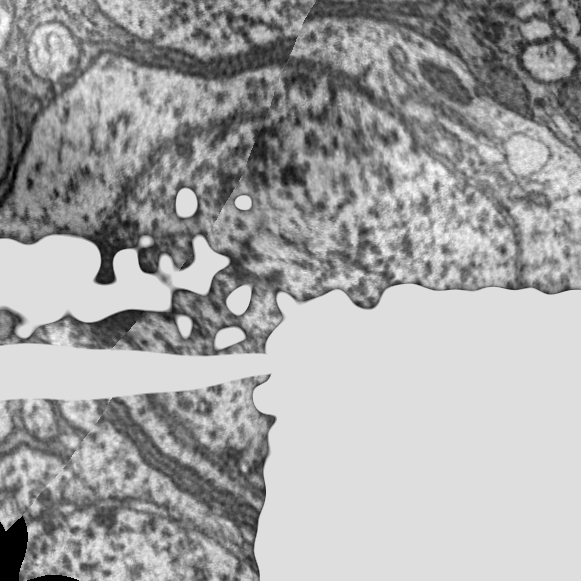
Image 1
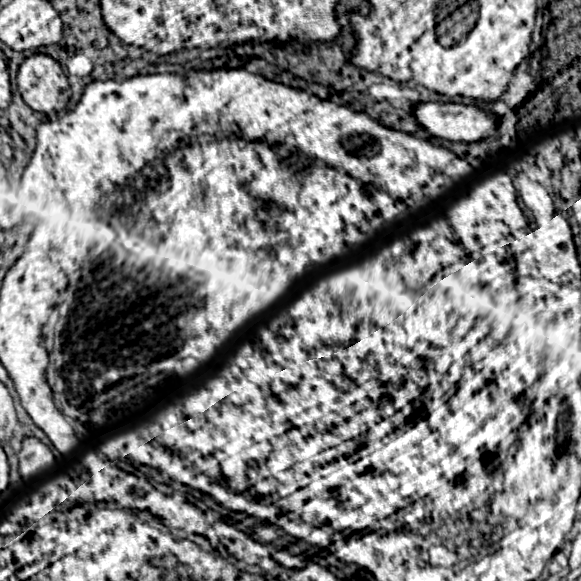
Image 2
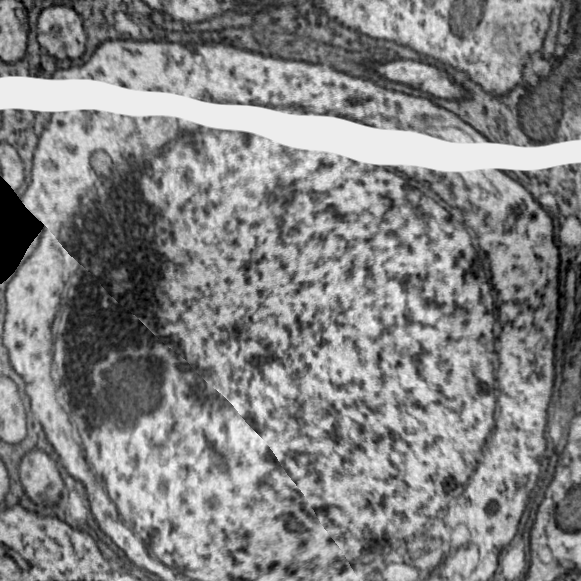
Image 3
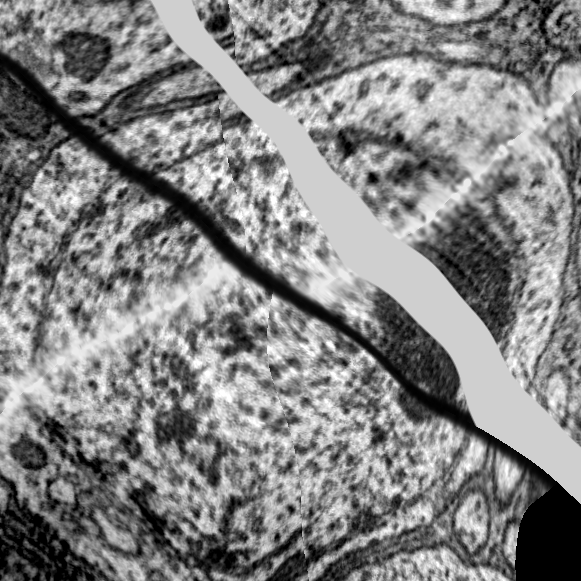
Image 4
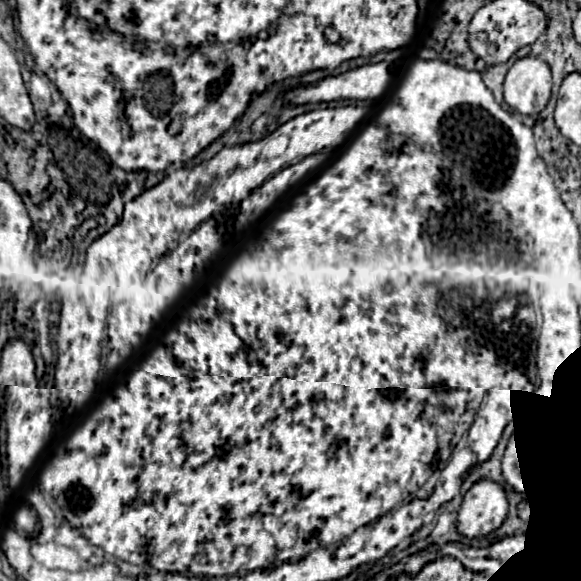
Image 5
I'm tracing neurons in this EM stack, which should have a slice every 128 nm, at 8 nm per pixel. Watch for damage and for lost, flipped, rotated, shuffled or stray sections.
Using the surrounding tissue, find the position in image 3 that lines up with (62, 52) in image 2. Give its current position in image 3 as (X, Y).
(83, 1)

